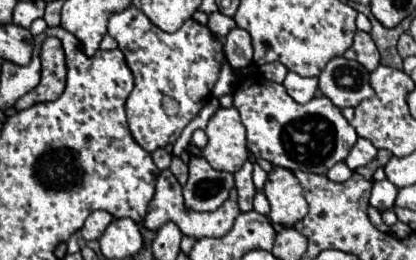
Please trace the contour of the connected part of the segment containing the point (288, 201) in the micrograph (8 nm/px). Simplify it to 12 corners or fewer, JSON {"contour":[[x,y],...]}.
{"contour":[[273,167],[263,193],[269,219],[295,225],[307,215],[297,177]]}

